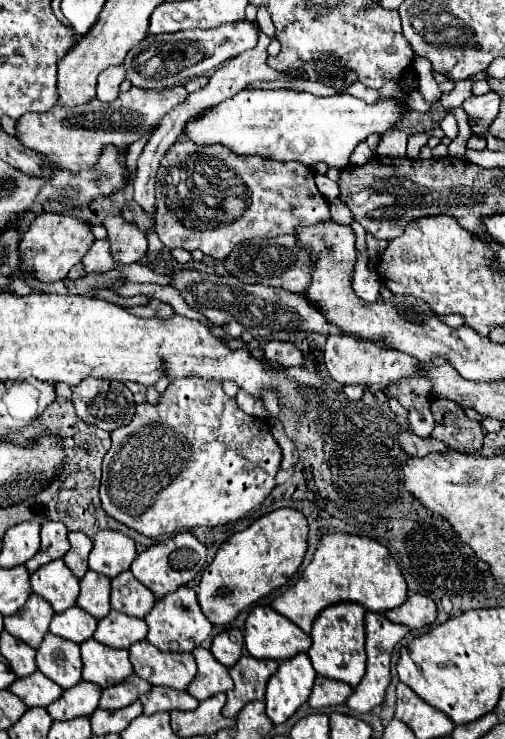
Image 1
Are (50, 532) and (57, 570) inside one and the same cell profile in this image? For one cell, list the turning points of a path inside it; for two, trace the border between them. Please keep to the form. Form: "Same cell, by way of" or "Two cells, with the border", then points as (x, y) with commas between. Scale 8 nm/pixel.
Two cells, with the border (30, 574), (33, 574), (35, 571), (37, 571), (37, 569), (40, 569), (43, 565), (46, 565), (51, 561), (56, 561), (57, 559), (63, 558)

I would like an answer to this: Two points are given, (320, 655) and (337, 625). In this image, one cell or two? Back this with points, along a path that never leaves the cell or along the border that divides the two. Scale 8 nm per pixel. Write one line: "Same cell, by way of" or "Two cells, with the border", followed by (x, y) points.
Same cell, by way of (326, 642)

